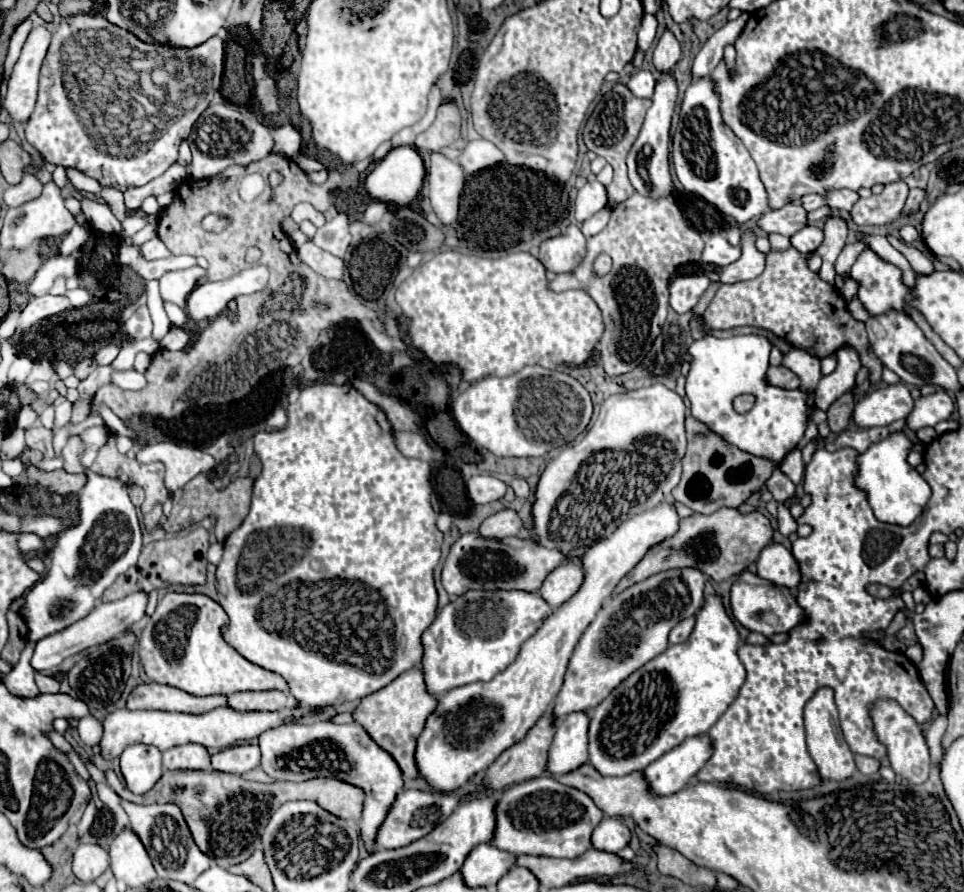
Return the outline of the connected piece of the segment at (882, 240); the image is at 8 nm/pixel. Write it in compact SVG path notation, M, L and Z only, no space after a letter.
M863 235L861 239L865 239L869 243L869 247L873 251L877 251L877 255L881 255L883 259L889 259L889 263L901 267L905 271L905 279L909 279L909 283L913 283L913 269L909 265L909 261L905 259L903 253L899 253L889 241L887 237L881 237L881 235Z

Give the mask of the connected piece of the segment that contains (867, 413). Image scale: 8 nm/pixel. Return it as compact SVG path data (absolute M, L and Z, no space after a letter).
M905 383L879 387L857 401L853 409L853 421L857 427L889 425L897 419L905 419L913 409L913 397Z

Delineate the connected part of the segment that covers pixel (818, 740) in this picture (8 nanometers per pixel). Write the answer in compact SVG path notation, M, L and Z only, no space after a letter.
M827 687L819 689L813 699L805 705L805 731L807 731L807 749L813 761L819 767L819 773L823 779L829 781L845 781L849 779L857 767L855 767L855 755L849 749L849 745L843 739L843 733L839 729L839 719L837 719L837 707L833 703L833 691Z

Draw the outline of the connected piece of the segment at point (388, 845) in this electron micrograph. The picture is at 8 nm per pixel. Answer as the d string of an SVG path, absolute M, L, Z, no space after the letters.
M407 789L401 791L393 805L389 807L385 821L379 825L377 829L377 837L375 837L375 847L377 849L397 849L397 847L405 847L421 837L425 837L429 831L433 831L433 827L437 827L437 819L439 823L443 823L453 809L459 805L459 797L453 795L437 795L437 793L427 793L427 791L415 791L415 789Z

